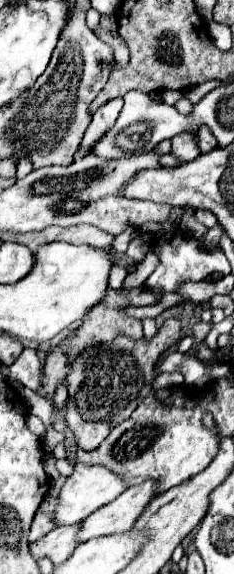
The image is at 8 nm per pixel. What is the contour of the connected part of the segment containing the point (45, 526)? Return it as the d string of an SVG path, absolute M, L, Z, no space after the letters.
M46 496L46 498L42 500L40 508L38 508L36 514L34 514L32 526L30 526L30 536L28 536L30 542L38 540L40 536L44 536L44 534L48 534L52 528L56 528L54 520L52 520L52 512L54 512L56 504L58 504L58 500L52 498L52 496Z

